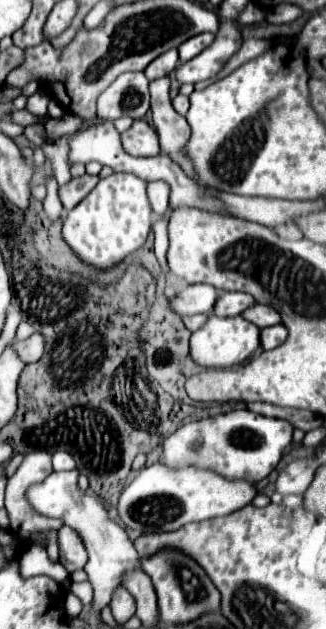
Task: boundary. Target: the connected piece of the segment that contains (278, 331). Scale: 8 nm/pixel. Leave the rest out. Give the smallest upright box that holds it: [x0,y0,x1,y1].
[260,324,288,350]

